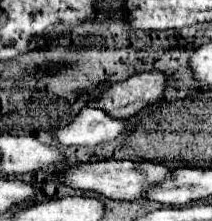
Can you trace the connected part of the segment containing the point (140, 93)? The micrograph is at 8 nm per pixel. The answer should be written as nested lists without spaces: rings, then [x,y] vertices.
[[[140,72],[122,82],[116,82],[104,90],[98,100],[88,106],[104,110],[110,118],[130,118],[144,106],[156,102],[166,84],[166,74],[162,72]]]

